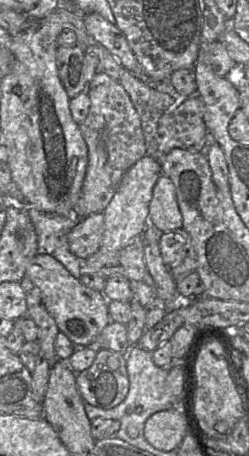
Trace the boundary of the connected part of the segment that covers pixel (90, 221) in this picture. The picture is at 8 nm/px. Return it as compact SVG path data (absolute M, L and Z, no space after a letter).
M103 212L80 219L67 235L70 252L81 261L86 260L100 248L103 232Z

